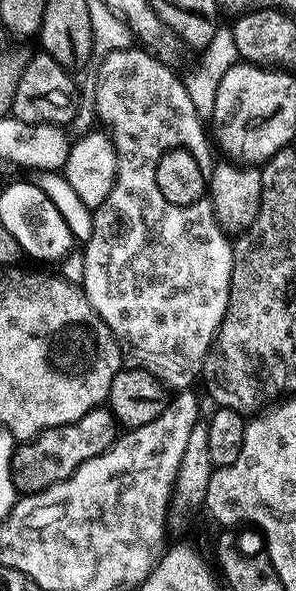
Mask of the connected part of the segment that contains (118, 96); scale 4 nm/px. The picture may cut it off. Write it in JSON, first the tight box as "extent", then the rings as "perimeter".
{"extent":[80,46,234,389],"perimeter":[[[132,46],[110,53],[97,64],[98,76],[96,76],[97,89],[97,114],[101,122],[110,122],[108,126],[114,148],[118,154],[118,176],[114,182],[112,193],[98,207],[93,208],[94,224],[92,225],[92,237],[86,244],[80,255],[80,286],[86,292],[92,309],[102,320],[110,326],[110,332],[119,344],[127,352],[135,355],[133,366],[141,368],[154,375],[159,383],[167,388],[190,389],[195,386],[196,380],[202,373],[202,361],[206,358],[206,352],[211,350],[217,336],[218,327],[228,305],[228,293],[230,292],[230,278],[232,277],[232,261],[234,260],[234,248],[227,232],[223,231],[218,223],[212,201],[207,197],[210,194],[210,173],[212,170],[212,158],[210,159],[210,143],[208,131],[204,128],[204,120],[196,113],[196,105],[192,105],[192,97],[188,97],[186,84],[172,71],[172,67],[153,57],[145,49]]]}

